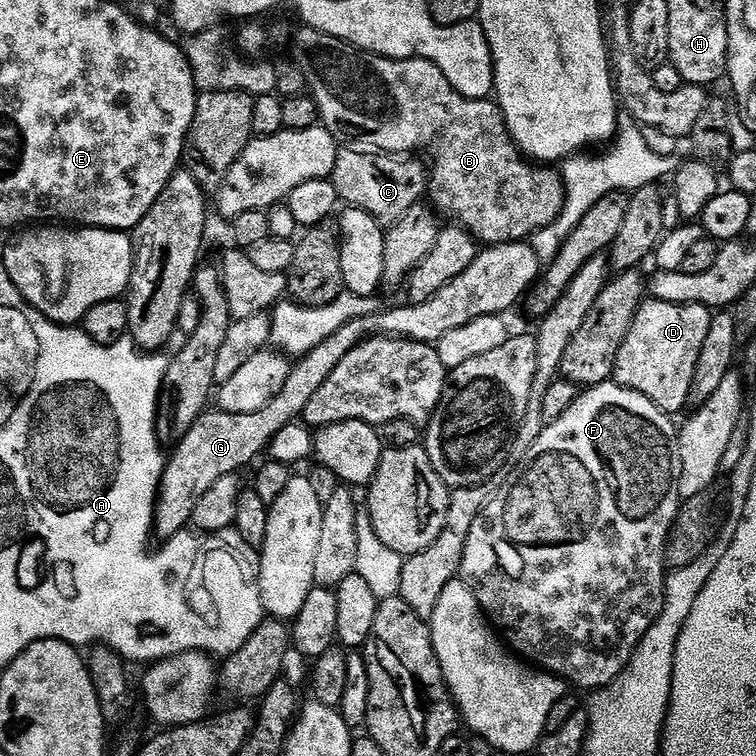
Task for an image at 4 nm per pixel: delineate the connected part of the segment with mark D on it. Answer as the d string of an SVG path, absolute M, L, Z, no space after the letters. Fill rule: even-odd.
M653 298L641 304L616 359L615 383L650 398L654 406L669 414L689 407L699 355L704 352L713 319L713 309L700 304L676 305Z

